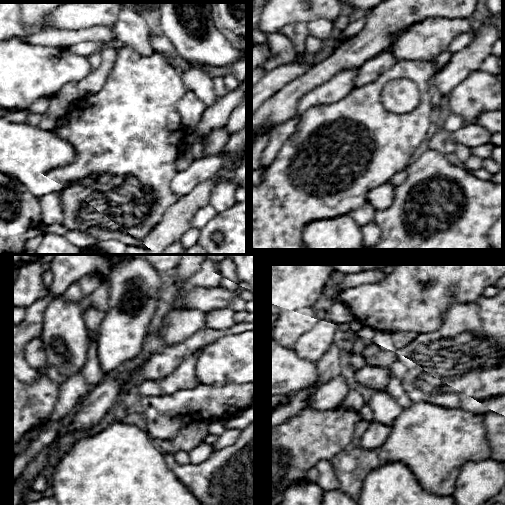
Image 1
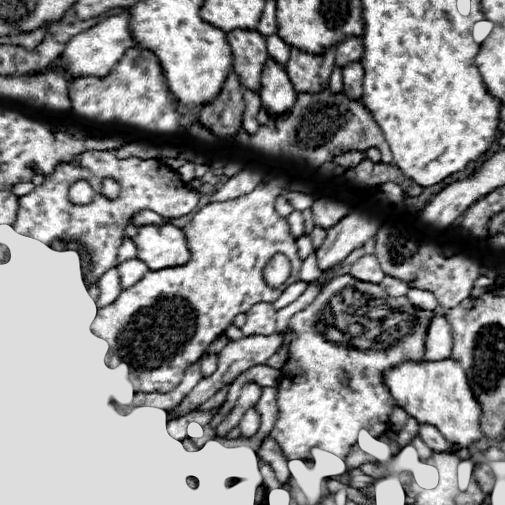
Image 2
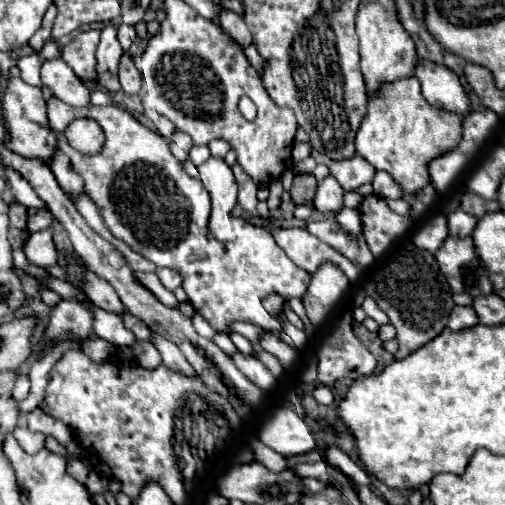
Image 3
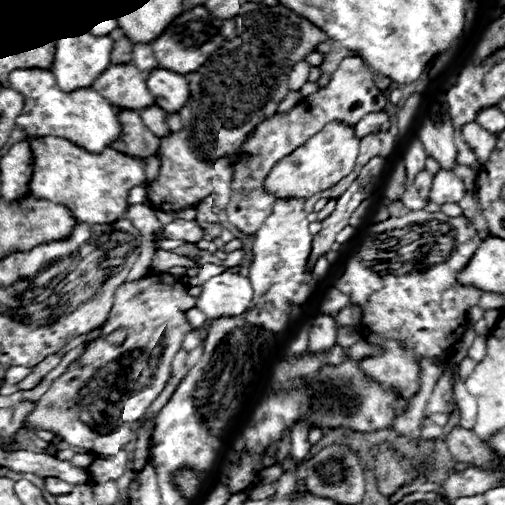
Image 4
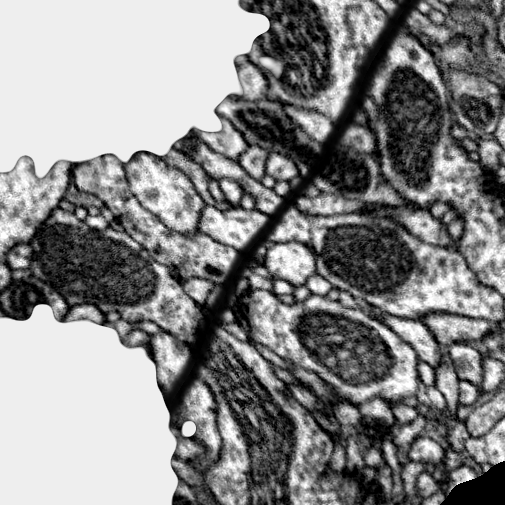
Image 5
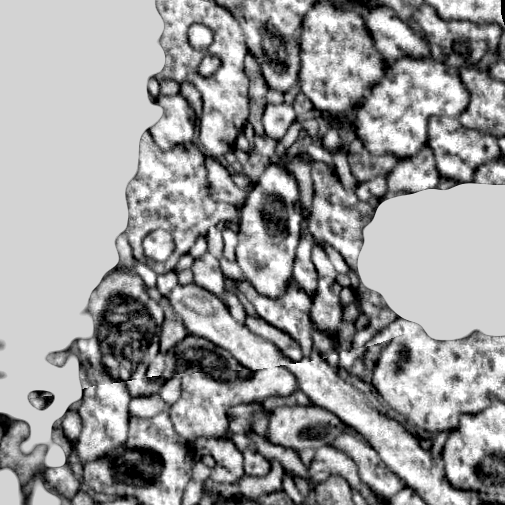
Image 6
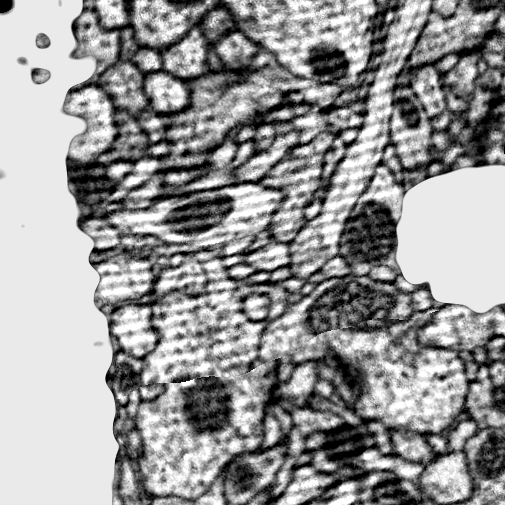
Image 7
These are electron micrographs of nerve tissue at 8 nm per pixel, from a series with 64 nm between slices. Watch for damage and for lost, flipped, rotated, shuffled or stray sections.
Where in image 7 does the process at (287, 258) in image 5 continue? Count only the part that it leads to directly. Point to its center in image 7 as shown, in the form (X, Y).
(132, 324)

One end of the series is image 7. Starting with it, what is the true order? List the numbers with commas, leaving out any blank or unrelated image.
7, 6, 2, 1, 3, 4, 5

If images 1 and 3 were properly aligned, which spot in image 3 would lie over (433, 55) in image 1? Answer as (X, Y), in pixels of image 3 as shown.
(44, 101)

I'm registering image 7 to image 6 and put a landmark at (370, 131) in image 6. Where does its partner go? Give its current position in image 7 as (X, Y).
(92, 141)

